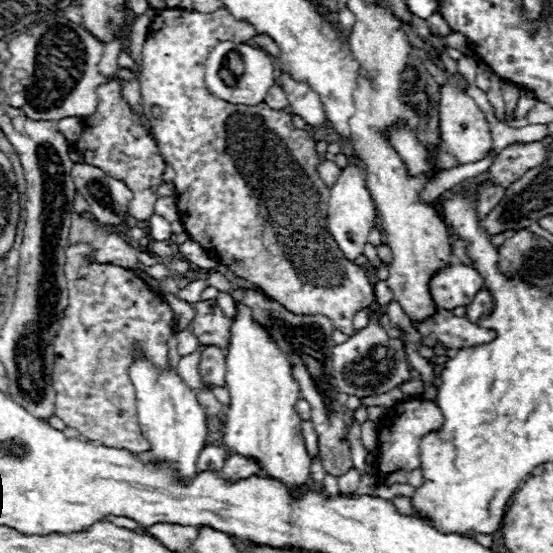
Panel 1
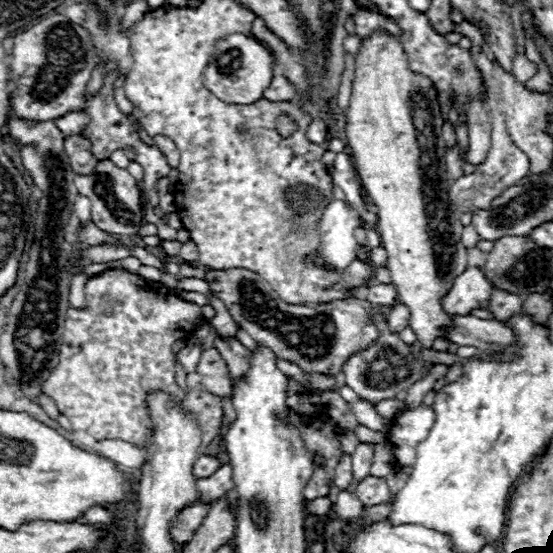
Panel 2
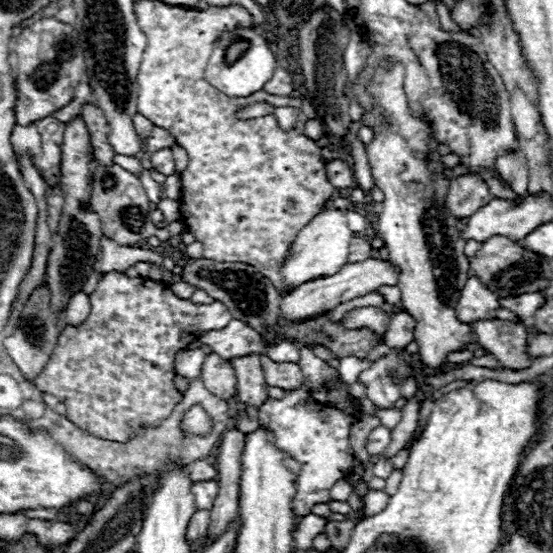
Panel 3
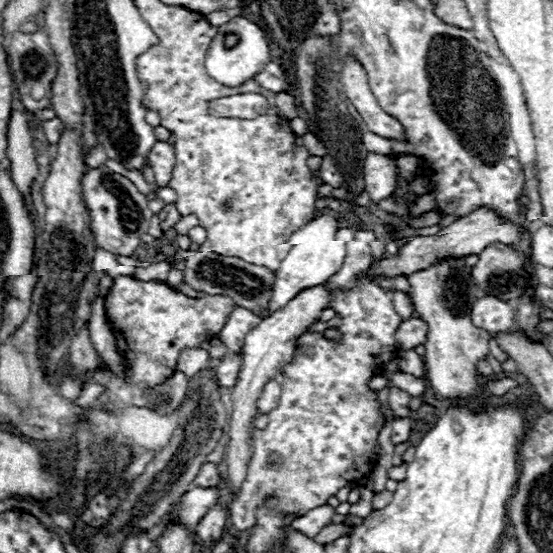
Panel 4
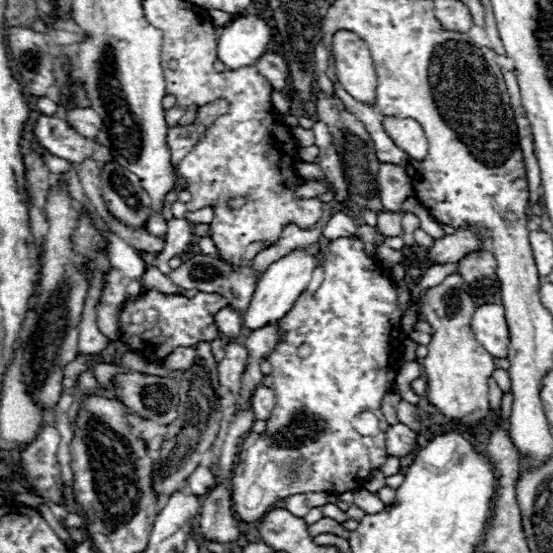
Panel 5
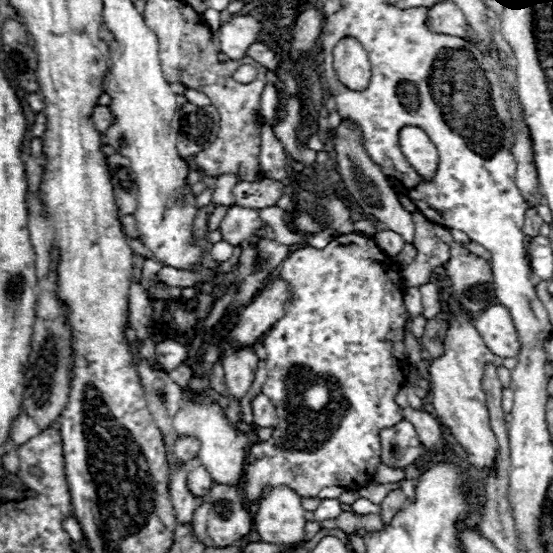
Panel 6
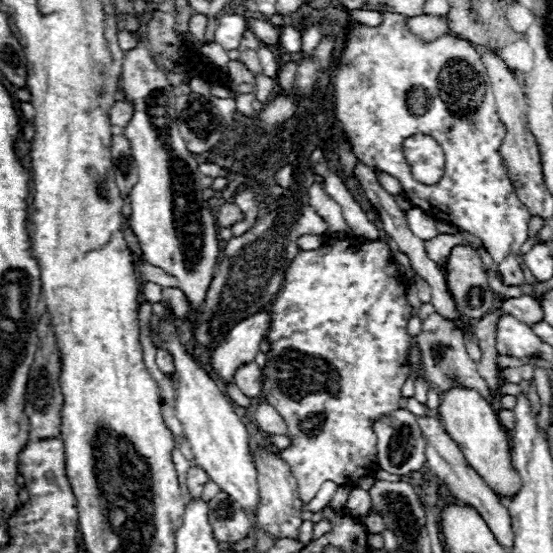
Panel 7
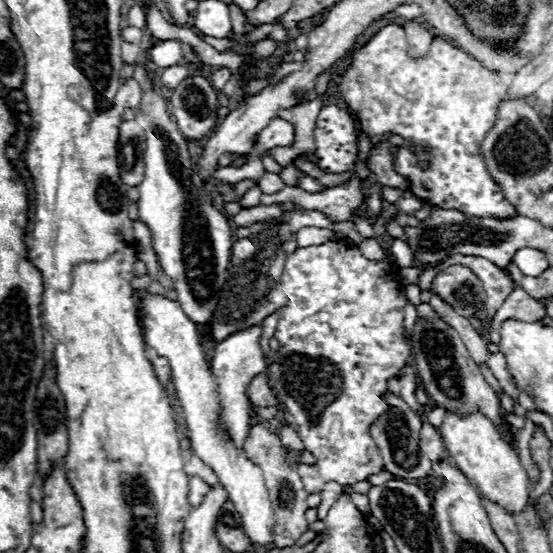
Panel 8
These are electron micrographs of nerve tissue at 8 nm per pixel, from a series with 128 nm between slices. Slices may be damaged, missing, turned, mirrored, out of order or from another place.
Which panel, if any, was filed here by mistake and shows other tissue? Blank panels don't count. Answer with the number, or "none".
none

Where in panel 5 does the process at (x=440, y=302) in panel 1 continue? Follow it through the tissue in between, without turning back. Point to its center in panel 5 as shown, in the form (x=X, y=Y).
(x=489, y=324)

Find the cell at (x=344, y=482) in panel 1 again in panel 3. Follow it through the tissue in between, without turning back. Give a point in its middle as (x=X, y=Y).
(x=378, y=441)

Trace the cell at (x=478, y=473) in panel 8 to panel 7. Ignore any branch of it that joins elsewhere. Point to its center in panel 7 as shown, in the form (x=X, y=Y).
(x=470, y=421)

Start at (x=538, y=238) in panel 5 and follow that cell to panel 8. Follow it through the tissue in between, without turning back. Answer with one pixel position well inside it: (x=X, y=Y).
(x=532, y=263)

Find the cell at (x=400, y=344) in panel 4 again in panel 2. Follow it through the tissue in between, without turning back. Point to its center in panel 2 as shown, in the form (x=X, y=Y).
(x=398, y=318)

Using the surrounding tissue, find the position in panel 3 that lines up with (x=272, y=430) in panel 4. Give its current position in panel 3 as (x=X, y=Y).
(x=266, y=431)

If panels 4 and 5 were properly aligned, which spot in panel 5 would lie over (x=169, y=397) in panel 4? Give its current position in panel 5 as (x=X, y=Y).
(x=163, y=398)

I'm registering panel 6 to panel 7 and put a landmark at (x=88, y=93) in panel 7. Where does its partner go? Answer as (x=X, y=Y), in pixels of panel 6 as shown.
(x=88, y=93)

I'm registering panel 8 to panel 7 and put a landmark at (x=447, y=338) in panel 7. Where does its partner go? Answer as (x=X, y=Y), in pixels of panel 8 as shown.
(x=441, y=332)

